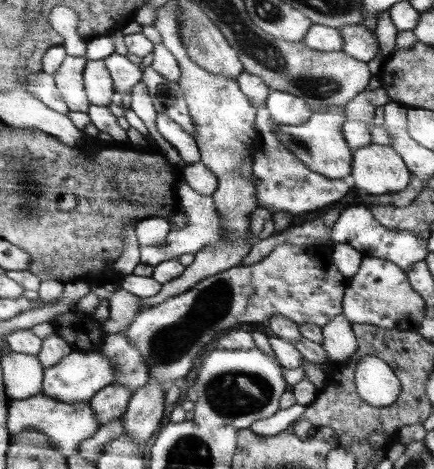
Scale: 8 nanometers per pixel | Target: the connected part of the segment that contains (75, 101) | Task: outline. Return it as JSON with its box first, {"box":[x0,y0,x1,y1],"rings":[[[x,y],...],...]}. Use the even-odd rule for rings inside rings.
{"box":[53,55,90,114],"rings":[[[66,55],[53,74],[56,87],[66,105],[71,111],[84,112],[85,114],[90,108],[82,77],[87,61],[85,57]]]}

